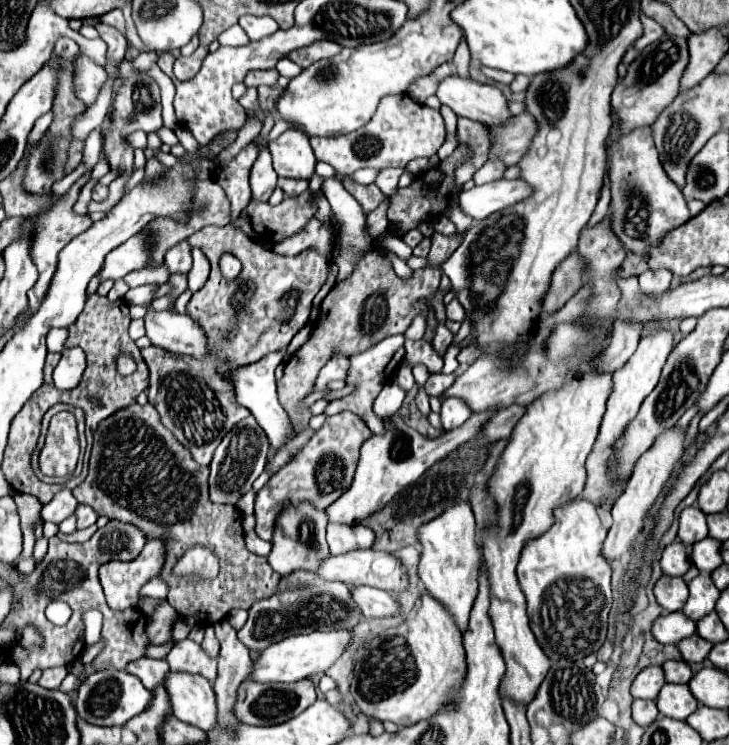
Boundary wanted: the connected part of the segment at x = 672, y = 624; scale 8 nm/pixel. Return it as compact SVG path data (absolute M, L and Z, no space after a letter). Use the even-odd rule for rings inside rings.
M682 611L678 613L662 613L654 625L652 625L652 635L660 643L672 643L678 645L682 639L690 637L696 633L696 623L688 619Z

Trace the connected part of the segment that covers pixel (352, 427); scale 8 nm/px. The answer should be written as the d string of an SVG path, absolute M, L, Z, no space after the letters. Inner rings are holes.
M338 413L328 417L324 425L310 437L310 441L258 491L256 507L254 507L256 533L264 541L270 541L278 511L286 503L300 503L300 499L306 499L324 509L330 503L334 503L352 483L354 469L358 463L358 449L370 435L372 433L366 427L366 423L362 423L362 419L358 419L358 415L354 413ZM320 459L322 459L322 469L320 469Z

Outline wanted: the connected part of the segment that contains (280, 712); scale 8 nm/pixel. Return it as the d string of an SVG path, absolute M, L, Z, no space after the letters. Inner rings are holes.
M246 679L238 687L234 715L238 721L246 725L278 725L300 715L314 701L316 701L316 687L310 679L302 679L296 683L254 683Z

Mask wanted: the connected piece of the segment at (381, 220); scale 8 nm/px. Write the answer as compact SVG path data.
M386 197L384 203L367 215L366 224L367 231L373 239L377 239L380 235L388 230L387 210L390 205L390 199Z

